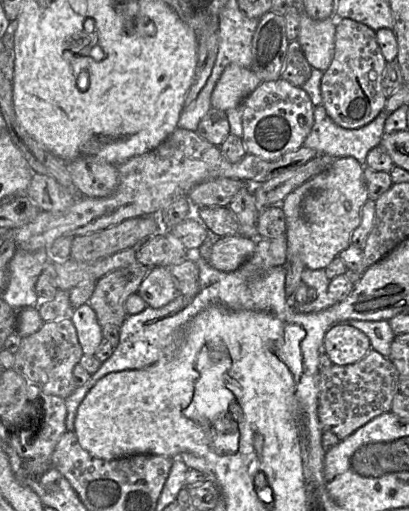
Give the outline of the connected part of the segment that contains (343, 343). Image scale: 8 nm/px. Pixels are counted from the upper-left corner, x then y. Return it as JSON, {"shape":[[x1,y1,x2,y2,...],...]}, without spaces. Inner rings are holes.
{"shape":[[340,323,326,333,323,350,333,364,349,365,365,357,371,343,364,332,349,323]]}

